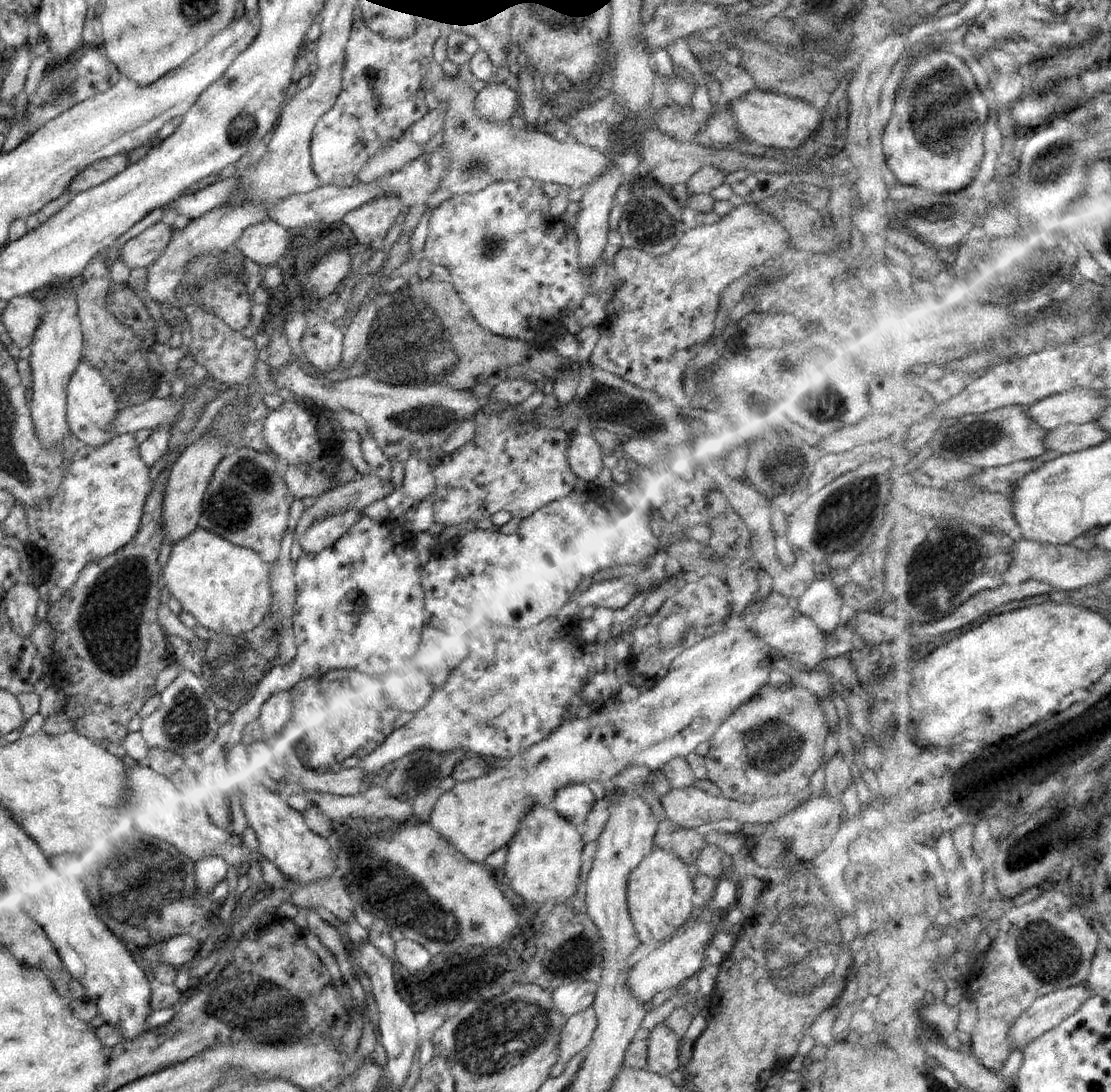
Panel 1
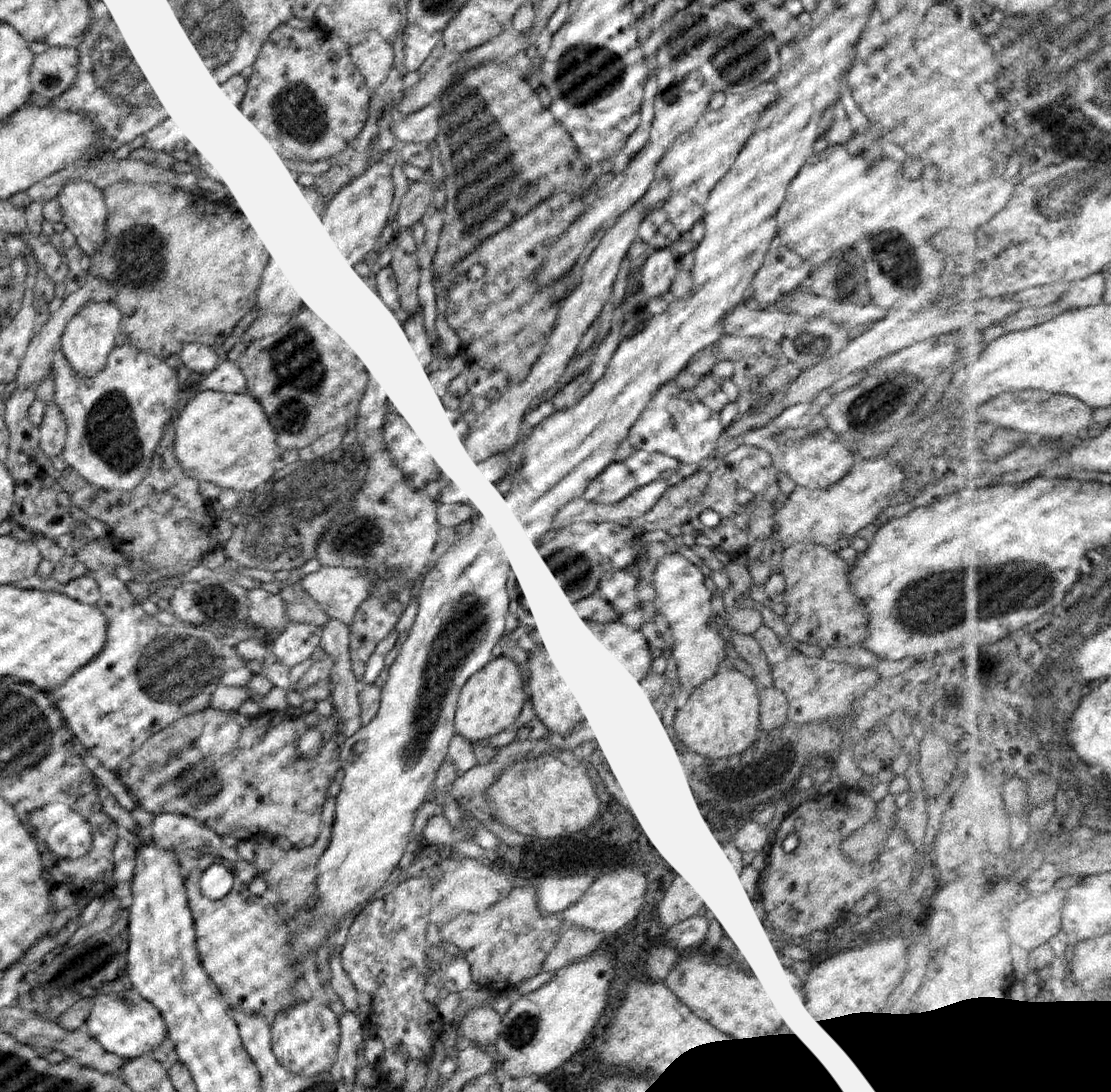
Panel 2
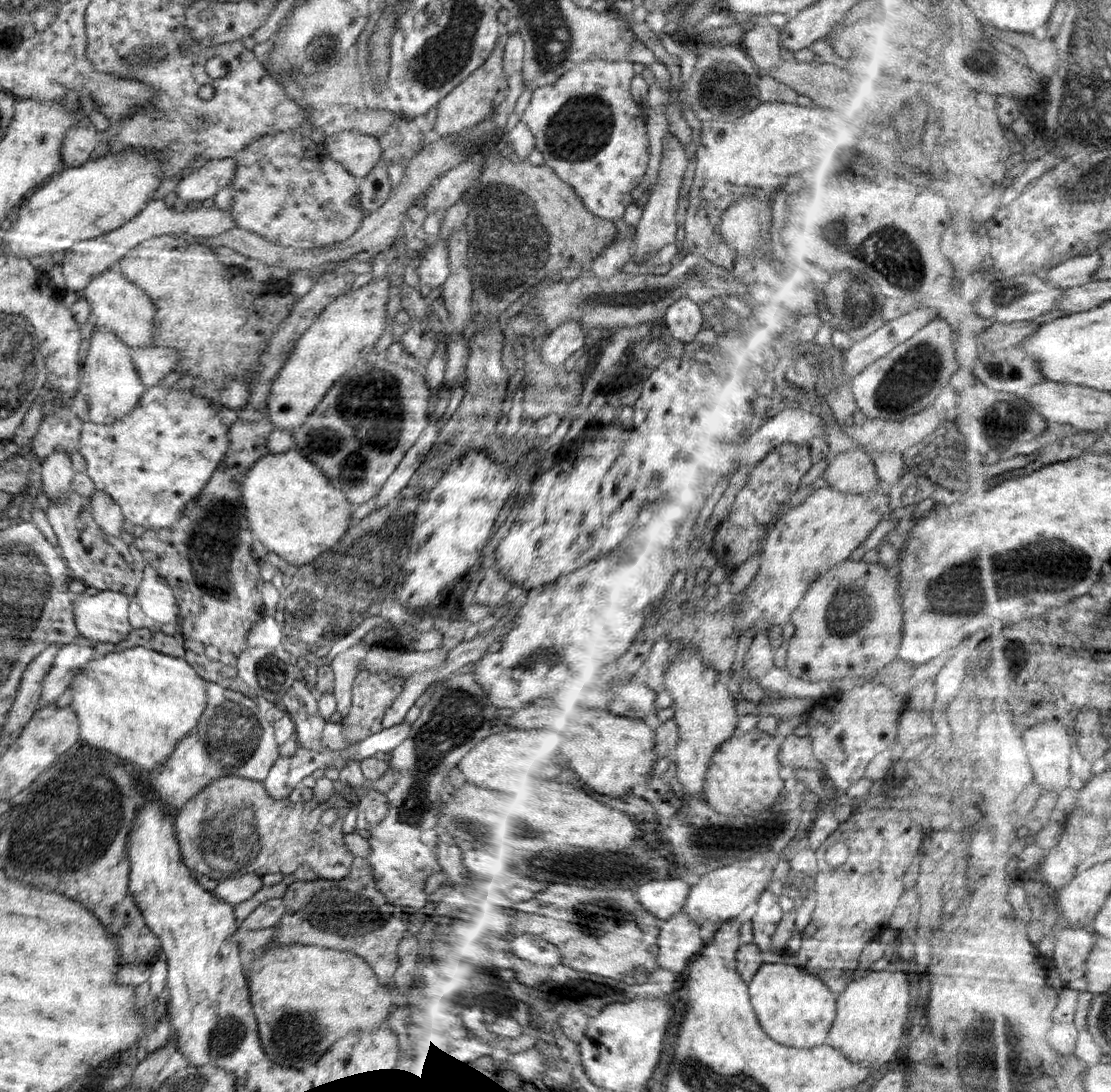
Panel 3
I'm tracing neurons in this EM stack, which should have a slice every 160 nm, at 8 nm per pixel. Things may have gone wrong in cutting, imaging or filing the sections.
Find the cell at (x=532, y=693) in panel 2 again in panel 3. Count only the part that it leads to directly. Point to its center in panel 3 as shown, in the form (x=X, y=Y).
(x=610, y=749)

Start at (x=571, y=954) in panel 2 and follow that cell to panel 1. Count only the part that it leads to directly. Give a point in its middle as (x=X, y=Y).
(x=578, y=1032)

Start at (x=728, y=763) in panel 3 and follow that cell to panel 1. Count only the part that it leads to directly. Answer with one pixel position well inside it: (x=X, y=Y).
(x=660, y=894)

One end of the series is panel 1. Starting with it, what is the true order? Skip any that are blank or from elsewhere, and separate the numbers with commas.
1, 3, 2

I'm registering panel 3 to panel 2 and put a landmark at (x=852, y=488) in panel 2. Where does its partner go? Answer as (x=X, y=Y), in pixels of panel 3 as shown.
(x=866, y=489)

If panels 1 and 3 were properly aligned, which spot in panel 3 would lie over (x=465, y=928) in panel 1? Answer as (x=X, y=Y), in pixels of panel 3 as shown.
(x=542, y=827)

